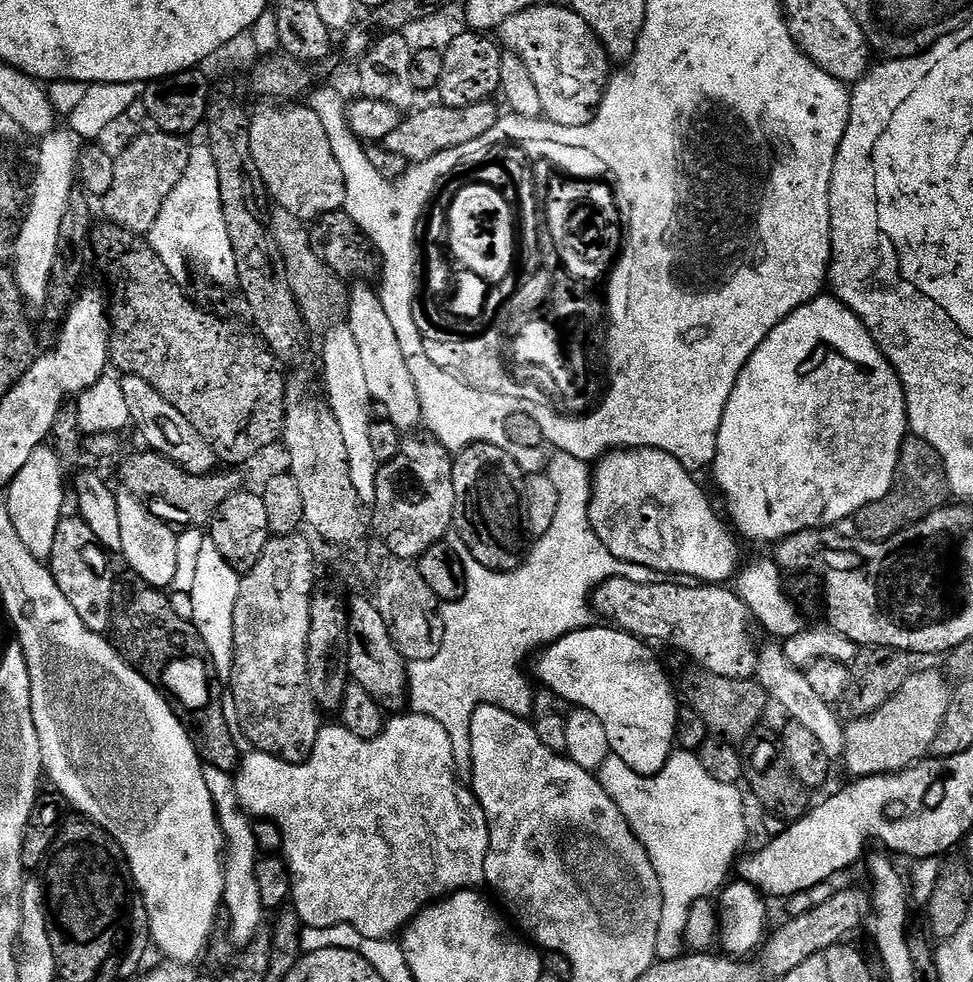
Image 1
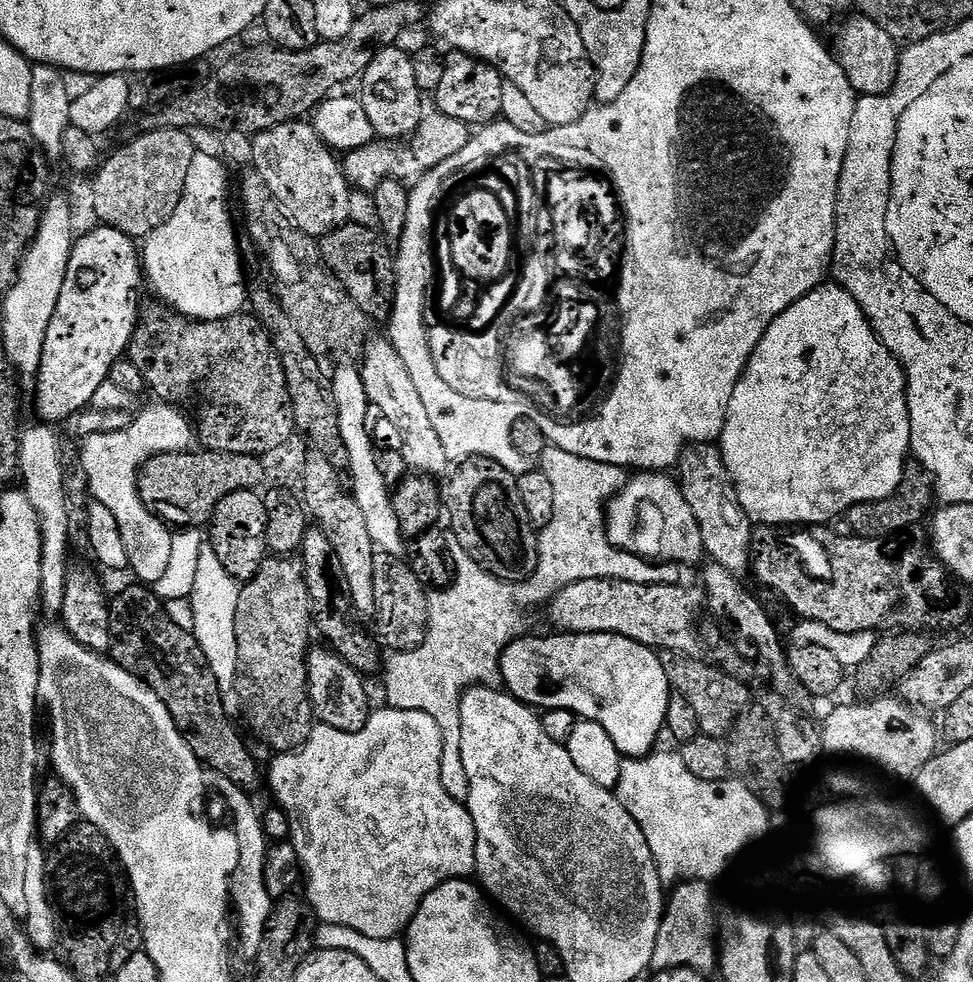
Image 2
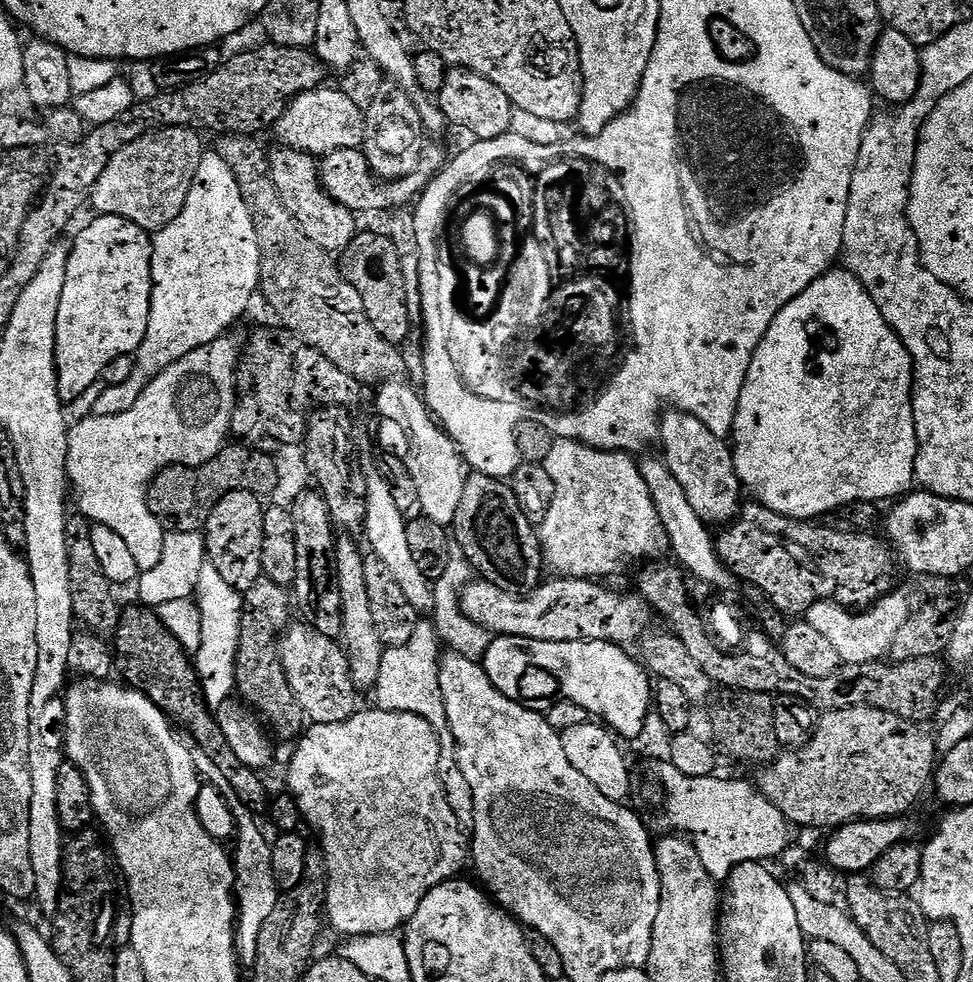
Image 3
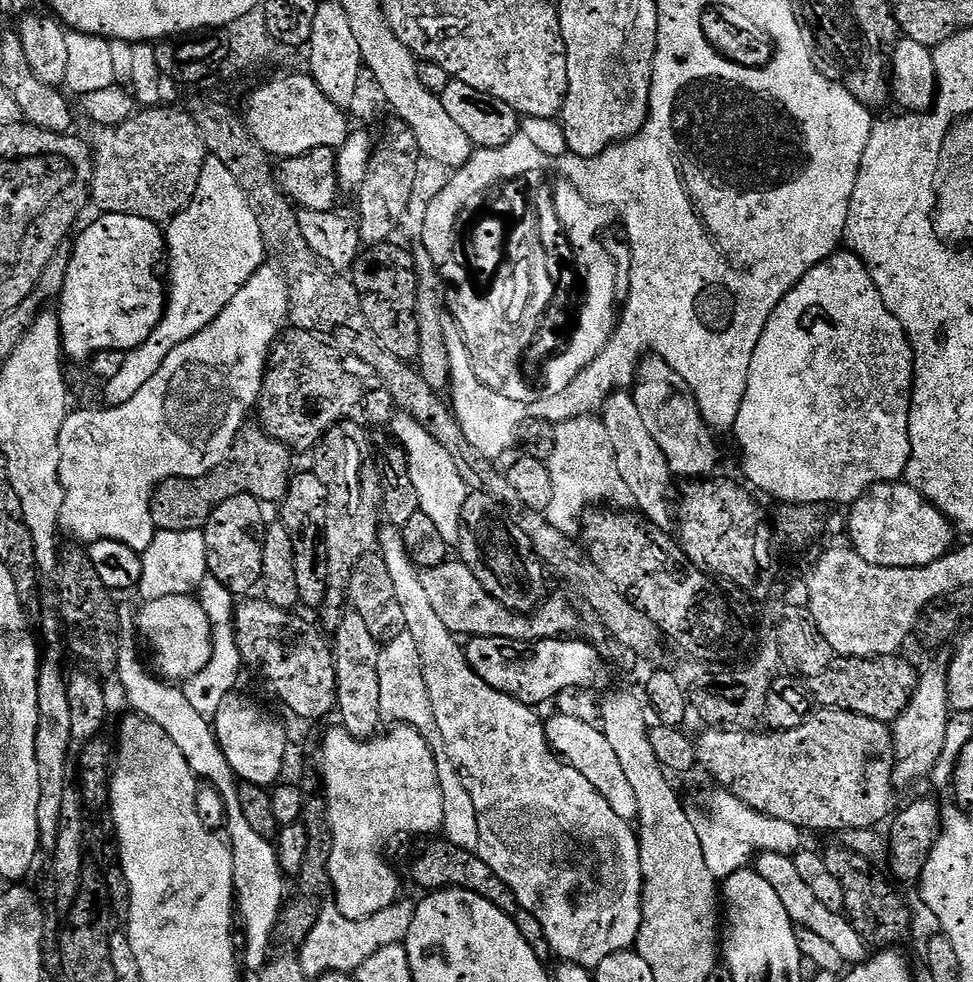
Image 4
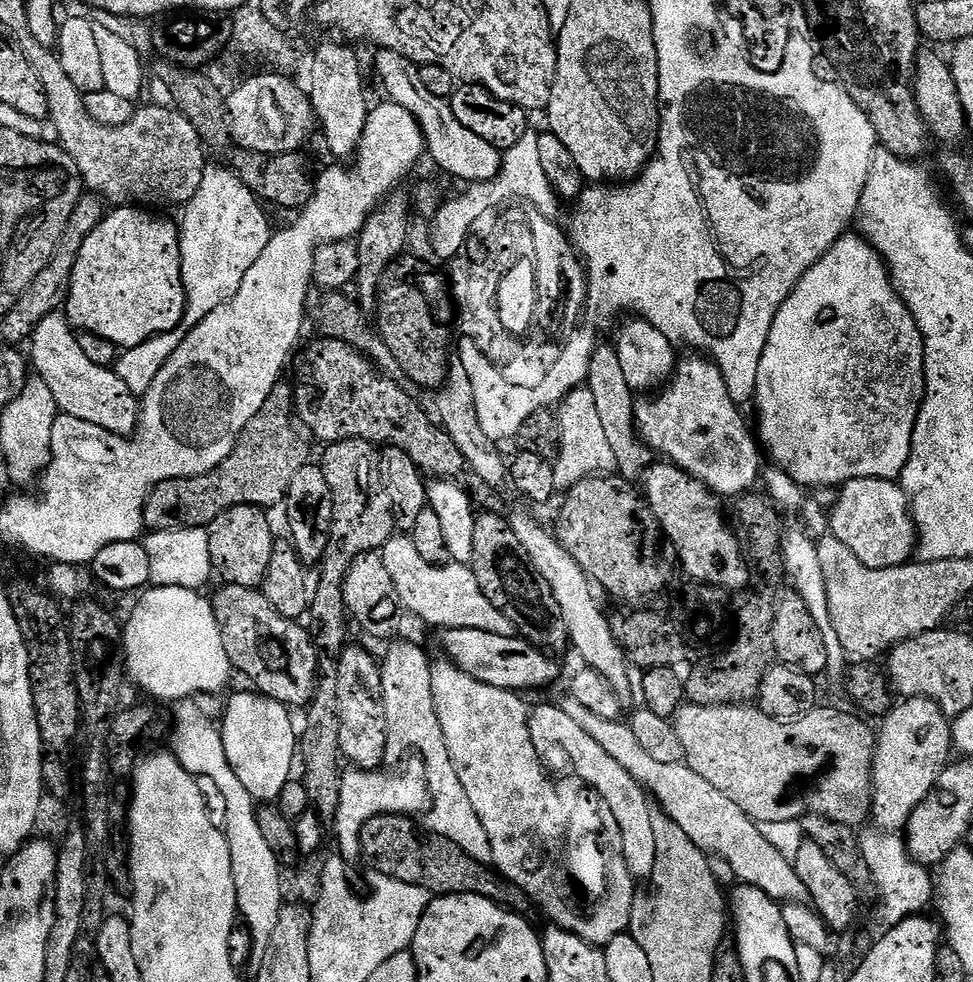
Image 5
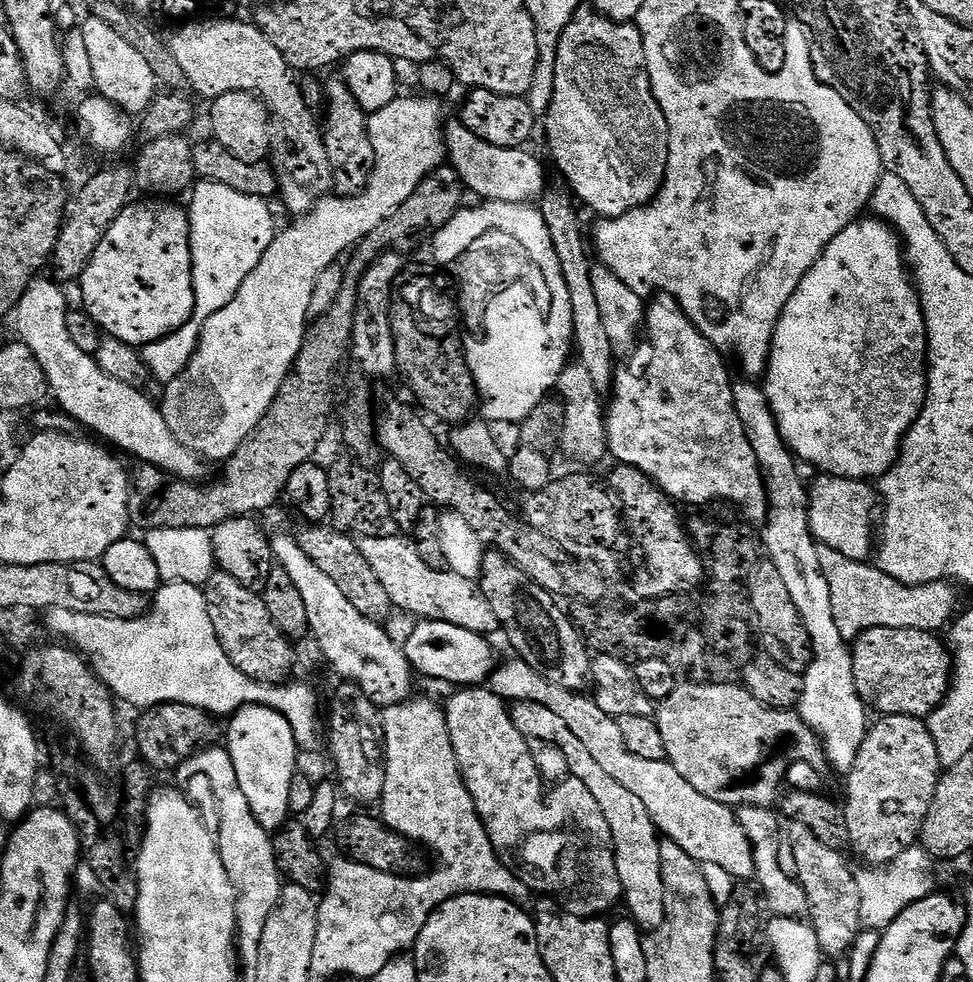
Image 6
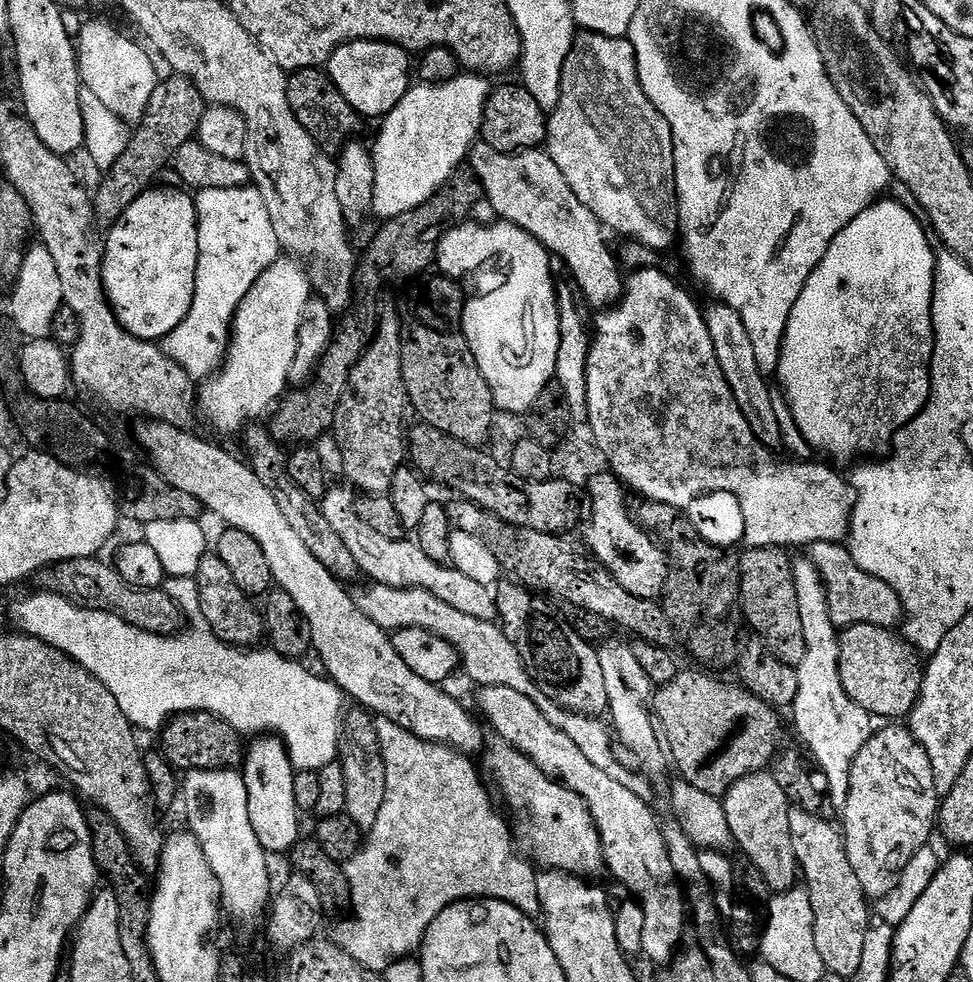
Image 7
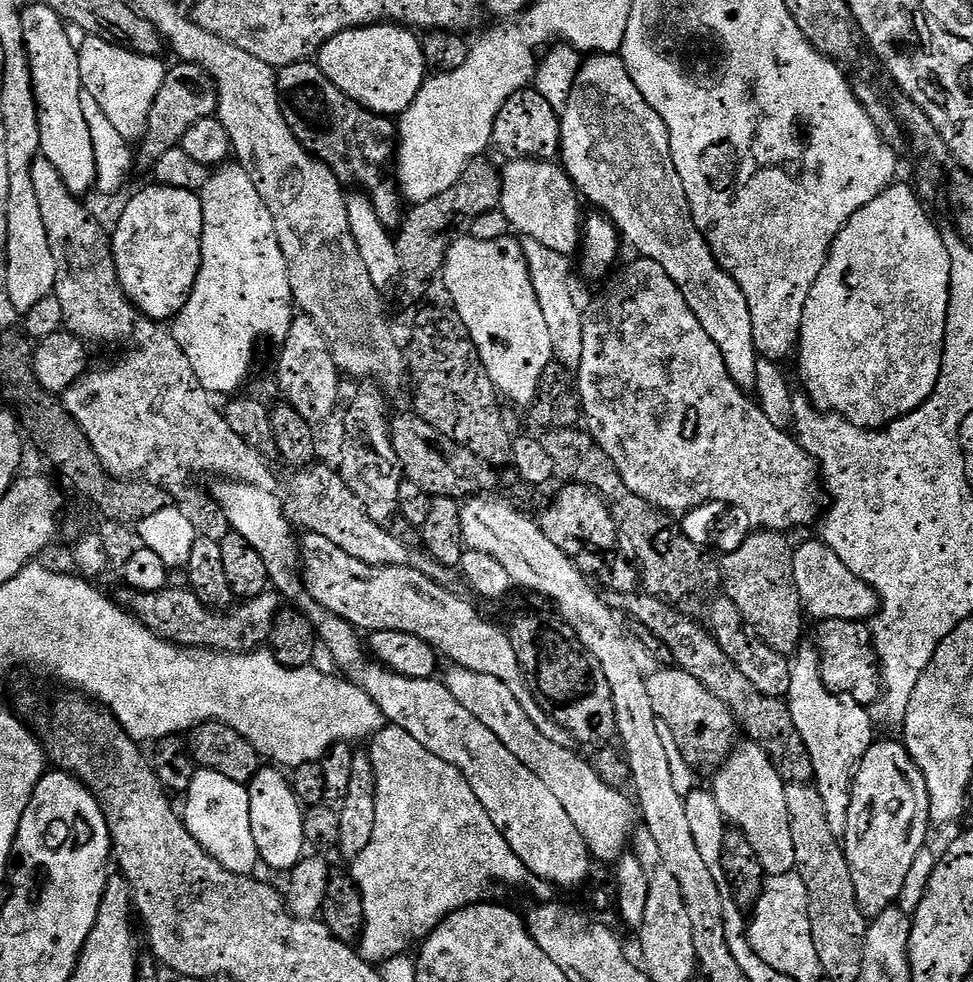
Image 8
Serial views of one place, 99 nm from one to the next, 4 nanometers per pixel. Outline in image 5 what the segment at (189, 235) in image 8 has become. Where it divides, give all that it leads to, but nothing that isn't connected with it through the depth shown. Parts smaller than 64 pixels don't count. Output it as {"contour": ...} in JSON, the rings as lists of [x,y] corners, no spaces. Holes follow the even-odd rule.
{"contour":[[[120,206],[109,211],[103,222],[88,235],[86,242],[82,242],[82,250],[74,262],[66,305],[68,322],[73,329],[106,338],[114,342],[117,349],[127,350],[152,336],[173,332],[183,325],[188,298],[182,282],[180,229],[160,216],[163,215],[140,206]]]}

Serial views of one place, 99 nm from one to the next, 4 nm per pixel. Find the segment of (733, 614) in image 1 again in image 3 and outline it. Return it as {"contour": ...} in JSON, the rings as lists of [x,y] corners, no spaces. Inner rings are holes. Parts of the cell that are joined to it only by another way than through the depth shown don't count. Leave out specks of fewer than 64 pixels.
{"contour":[[[476,578],[460,590],[460,611],[470,622],[496,636],[534,638],[538,642],[605,640],[628,646],[649,631],[654,611],[635,591],[615,592],[592,578],[552,578],[523,596],[498,590],[490,582]]]}

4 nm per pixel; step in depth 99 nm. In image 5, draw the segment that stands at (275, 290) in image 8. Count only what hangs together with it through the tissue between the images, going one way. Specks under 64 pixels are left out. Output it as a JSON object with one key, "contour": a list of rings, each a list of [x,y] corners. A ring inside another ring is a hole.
{"contour":[[[205,167],[202,186],[198,186],[198,194],[194,194],[192,201],[183,205],[184,221],[178,224],[182,282],[188,298],[183,326],[121,351],[114,365],[118,378],[130,386],[135,396],[143,398],[150,390],[158,370],[162,370],[170,354],[174,354],[174,350],[178,350],[178,346],[188,337],[188,329],[201,324],[206,314],[218,310],[218,306],[238,294],[238,286],[242,286],[246,270],[258,262],[262,250],[266,250],[268,245],[270,229],[264,209],[265,205],[257,199],[256,193],[241,182],[231,167]]]}

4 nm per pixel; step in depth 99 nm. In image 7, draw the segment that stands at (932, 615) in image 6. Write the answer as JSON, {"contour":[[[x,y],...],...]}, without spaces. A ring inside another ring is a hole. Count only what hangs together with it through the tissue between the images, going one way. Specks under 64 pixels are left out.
{"contour":[[[843,543],[813,544],[810,548],[810,559],[816,563],[816,569],[824,580],[830,602],[830,618],[837,629],[843,630],[855,624],[869,624],[892,630],[905,619],[904,607],[895,590],[859,568]]]}

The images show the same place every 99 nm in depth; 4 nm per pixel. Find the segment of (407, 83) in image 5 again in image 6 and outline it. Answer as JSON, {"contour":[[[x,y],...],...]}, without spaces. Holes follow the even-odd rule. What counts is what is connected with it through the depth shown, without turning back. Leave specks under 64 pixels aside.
{"contour":[[[456,126],[456,129],[446,136],[446,156],[450,161],[450,167],[460,176],[460,182],[465,188],[479,193],[484,201],[491,202],[514,202],[515,204],[527,204],[543,197],[544,189],[544,168],[524,148],[503,148],[494,146],[482,138],[478,138],[473,132],[468,132],[463,126]]]}

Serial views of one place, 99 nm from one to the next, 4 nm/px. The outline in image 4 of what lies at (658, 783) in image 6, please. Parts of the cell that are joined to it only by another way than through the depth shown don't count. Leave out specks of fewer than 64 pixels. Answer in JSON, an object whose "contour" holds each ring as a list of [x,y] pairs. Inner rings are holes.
{"contour":[[[761,852],[755,857],[754,867],[758,874],[762,874],[762,878],[766,878],[766,882],[770,882],[770,886],[774,886],[774,891],[782,901],[782,906],[786,906],[786,914],[790,914],[793,924],[826,938],[826,942],[834,942],[834,947],[838,949],[838,954],[842,954],[845,965],[855,966],[869,959],[870,948],[864,937],[858,930],[854,930],[854,926],[844,912],[835,912],[827,908],[816,897],[814,890],[806,886],[802,874],[798,874],[798,866],[793,857],[773,852]]]}

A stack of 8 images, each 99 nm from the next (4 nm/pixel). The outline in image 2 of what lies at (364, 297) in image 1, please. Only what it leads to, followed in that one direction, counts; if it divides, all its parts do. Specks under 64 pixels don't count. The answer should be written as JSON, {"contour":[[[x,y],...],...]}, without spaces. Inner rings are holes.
{"contour":[[[373,335],[362,349],[364,364],[359,365],[360,377],[366,386],[369,405],[374,406],[400,431],[400,440],[405,462],[409,469],[431,478],[440,478],[450,468],[446,446],[442,446],[442,438],[438,438],[430,417],[426,415],[426,406],[422,406],[422,398],[410,379],[410,370],[406,370],[406,362],[394,350],[392,341],[383,335]]]}

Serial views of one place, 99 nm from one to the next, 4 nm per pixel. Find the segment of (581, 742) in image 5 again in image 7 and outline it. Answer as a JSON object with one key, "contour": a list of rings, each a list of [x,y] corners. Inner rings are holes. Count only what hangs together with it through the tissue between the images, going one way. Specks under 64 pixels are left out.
{"contour":[[[483,686],[479,692],[481,712],[479,715],[481,717],[484,715],[488,719],[487,727],[489,729],[491,729],[490,727],[497,728],[500,731],[497,733],[509,744],[514,745],[528,760],[546,766],[549,773],[557,772],[556,776],[563,785],[580,795],[588,804],[597,832],[601,836],[601,848],[604,851],[604,863],[607,871],[612,871],[613,878],[618,883],[625,884],[636,895],[633,897],[642,906],[642,912],[646,914],[646,923],[642,930],[643,955],[648,955],[654,963],[660,964],[659,966],[671,964],[681,947],[680,939],[684,936],[686,895],[685,889],[677,879],[677,874],[671,865],[670,855],[667,854],[661,821],[656,820],[651,806],[648,805],[649,801],[643,796],[626,790],[626,786],[622,786],[622,782],[614,782],[614,778],[610,778],[610,774],[606,774],[604,771],[598,770],[598,766],[592,765],[586,758],[586,754],[582,754],[582,750],[578,750],[578,746],[574,746],[574,742],[570,742],[570,738],[566,738],[566,734],[562,734],[562,730],[558,730],[558,726],[552,726],[549,719],[546,718],[546,714],[542,714],[542,710],[538,710],[538,706],[534,706],[534,702],[530,698],[526,698],[526,694],[518,694],[518,690],[510,690],[510,686]]]}

